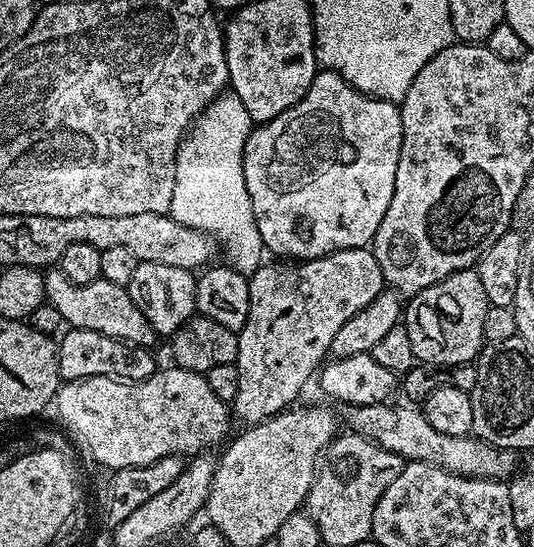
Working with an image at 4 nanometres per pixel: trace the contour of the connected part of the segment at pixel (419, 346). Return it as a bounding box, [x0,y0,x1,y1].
[405,267,488,367]

